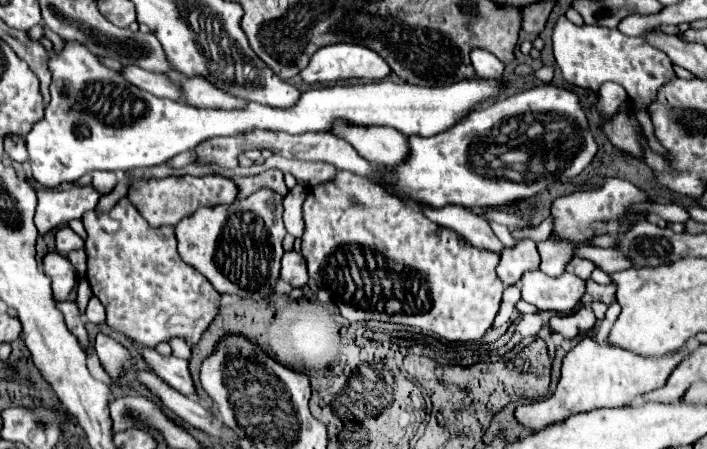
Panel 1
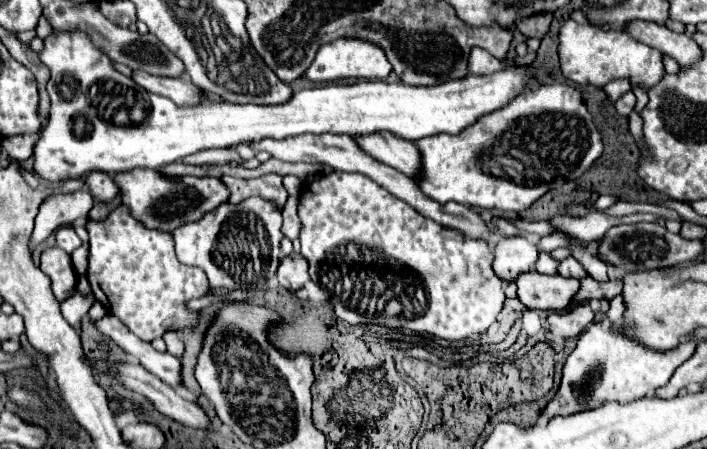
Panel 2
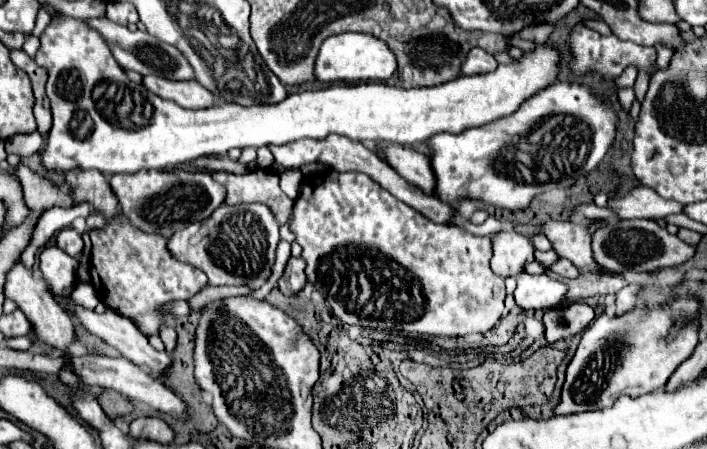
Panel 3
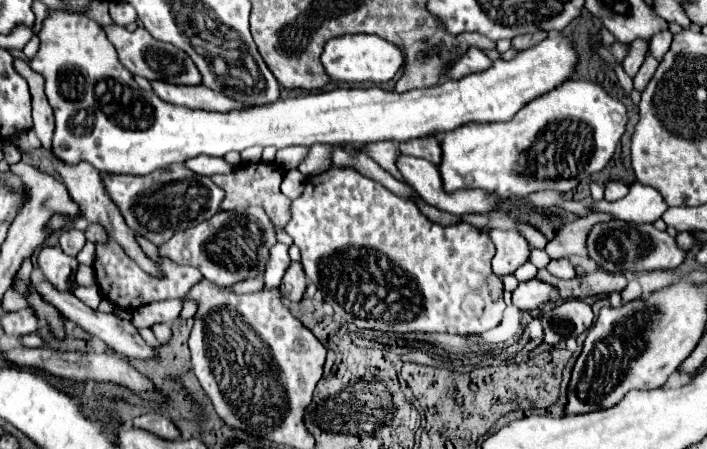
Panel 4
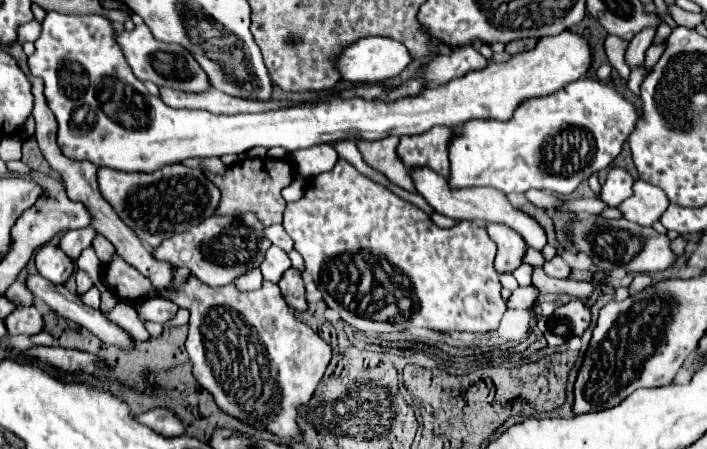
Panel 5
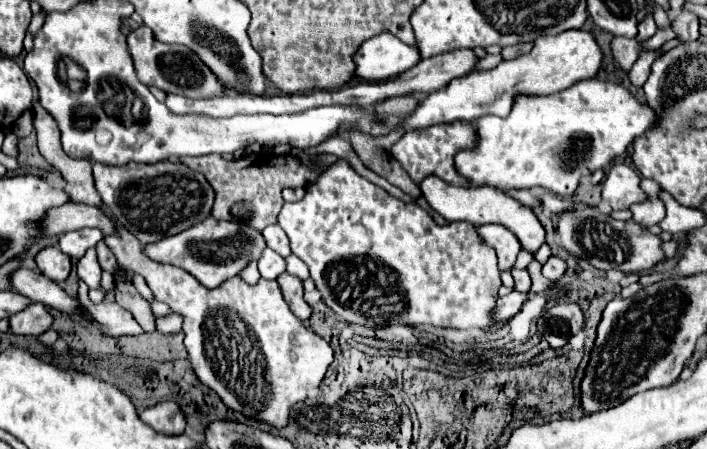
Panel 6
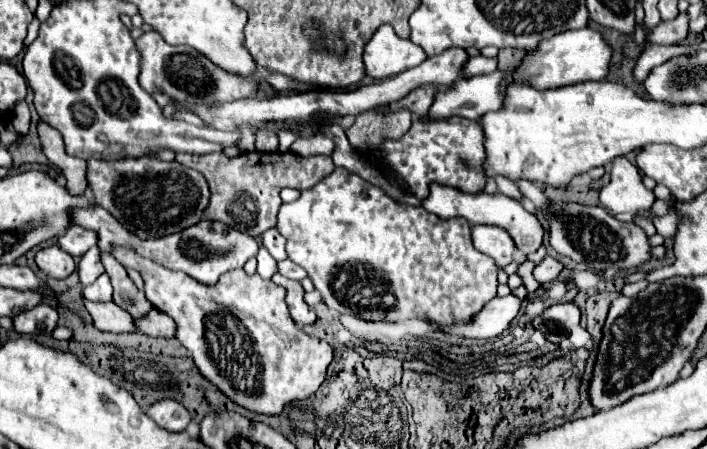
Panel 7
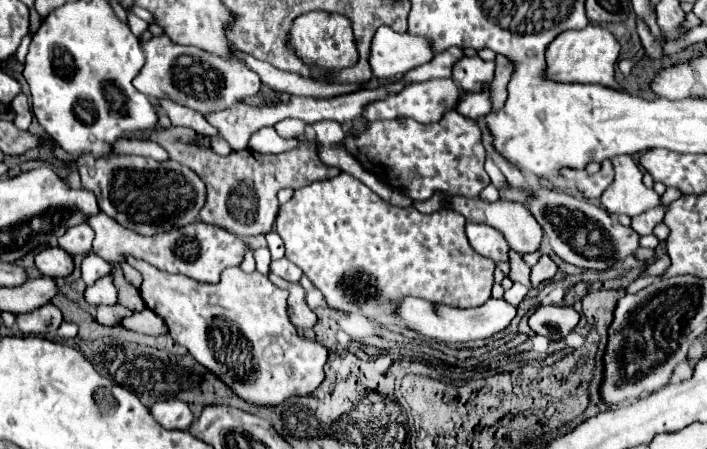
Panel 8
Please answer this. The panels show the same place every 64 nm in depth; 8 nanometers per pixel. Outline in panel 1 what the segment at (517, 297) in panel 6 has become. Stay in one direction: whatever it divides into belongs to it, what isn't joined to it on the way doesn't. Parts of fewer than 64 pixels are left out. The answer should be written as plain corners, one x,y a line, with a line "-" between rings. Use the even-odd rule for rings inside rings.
532,270
524,272
524,276
520,278
520,292
522,300
536,308
546,306
542,310
566,314
580,302
580,294
584,294
584,280
574,274
552,278
540,270

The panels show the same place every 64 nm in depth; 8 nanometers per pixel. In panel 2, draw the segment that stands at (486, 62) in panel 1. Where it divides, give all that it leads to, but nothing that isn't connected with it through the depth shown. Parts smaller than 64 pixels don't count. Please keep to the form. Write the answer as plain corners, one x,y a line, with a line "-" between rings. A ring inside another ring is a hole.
472,48
468,58
468,72
470,74
492,74
502,68
502,62
494,58
490,52
482,48

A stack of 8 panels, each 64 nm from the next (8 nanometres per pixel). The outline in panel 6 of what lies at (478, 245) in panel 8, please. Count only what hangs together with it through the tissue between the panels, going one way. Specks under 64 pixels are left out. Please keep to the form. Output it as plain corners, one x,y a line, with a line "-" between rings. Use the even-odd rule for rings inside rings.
480,226
478,236
480,236
480,240
484,240
484,244
488,244
490,248
496,250
500,270
510,270
514,266
516,256
520,252
520,242
516,242
516,236
512,236
512,232
508,232
508,228

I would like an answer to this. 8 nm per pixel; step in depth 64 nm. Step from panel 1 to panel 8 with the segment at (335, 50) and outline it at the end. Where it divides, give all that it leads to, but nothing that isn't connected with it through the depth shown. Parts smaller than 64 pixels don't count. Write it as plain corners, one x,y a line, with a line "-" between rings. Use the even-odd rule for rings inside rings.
378,28
372,40
370,66
376,78
392,80
400,78
408,70
422,66
434,58
432,44
424,36
414,36
410,32
398,34
392,28

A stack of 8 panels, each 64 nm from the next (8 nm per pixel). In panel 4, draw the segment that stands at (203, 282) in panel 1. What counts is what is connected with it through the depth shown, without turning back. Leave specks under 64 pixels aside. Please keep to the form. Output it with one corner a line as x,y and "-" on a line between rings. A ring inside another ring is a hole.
138,236
140,246
144,248
144,252
148,252
148,256
156,258
156,262
160,264
160,270
164,272
164,278
152,278
148,276
142,268
138,268
136,264
132,264
132,260
128,260
128,256
124,256
124,250
118,244
98,244
96,246
96,284
100,288
100,292
114,302
114,306
118,308
138,308
144,306
152,300
166,300
166,298
182,298
186,296
186,292
192,288
192,284
200,282
200,272
196,272
196,268
192,266
178,266
172,264
172,260
160,260
158,256
158,248
152,246
152,242
142,240
142,236

